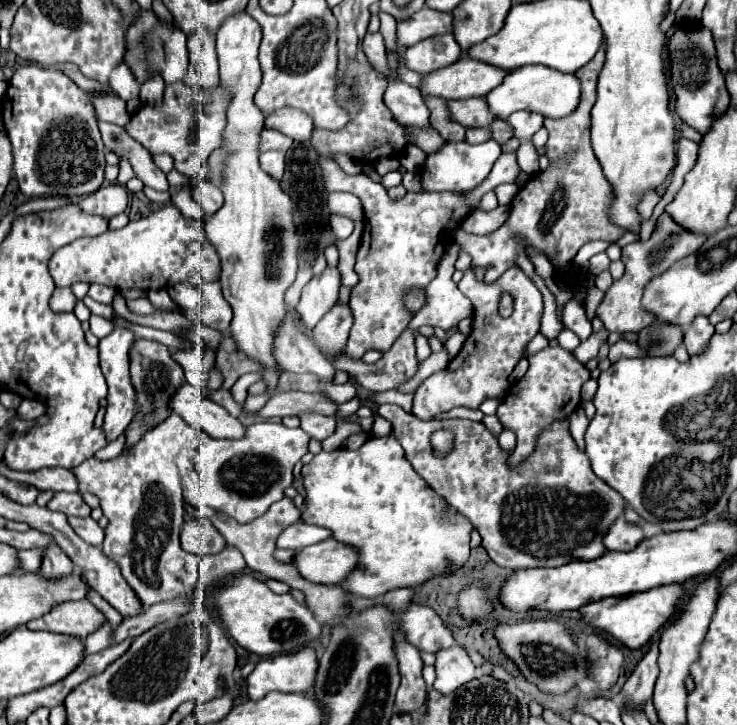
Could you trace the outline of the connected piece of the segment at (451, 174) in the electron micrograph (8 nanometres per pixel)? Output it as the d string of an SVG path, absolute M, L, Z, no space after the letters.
M494 139L480 143L480 145L468 145L466 141L464 143L444 143L444 147L438 153L428 155L426 165L420 173L422 185L426 191L470 191L488 177L500 153L502 149Z

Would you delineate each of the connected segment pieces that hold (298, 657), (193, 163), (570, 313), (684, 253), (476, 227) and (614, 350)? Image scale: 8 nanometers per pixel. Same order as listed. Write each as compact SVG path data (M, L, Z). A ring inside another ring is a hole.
M312 647L262 659L246 679L248 695L250 699L258 701L272 691L306 693L314 687L316 671L318 659Z
M184 83L166 85L162 105L142 105L132 115L132 121L126 129L136 141L144 143L144 147L152 155L158 155L158 153L172 155L174 167L180 173L188 177L196 177L196 179L210 179L208 177L208 157L216 147L220 147L222 131L226 127L224 109L228 101L230 97L222 87L216 87L212 93L206 93L200 89L192 89ZM194 123L198 123L198 135L194 143L188 143L190 127Z
M572 297L564 305L564 309L562 309L562 323L570 331L574 331L582 341L592 333L592 323L588 321L588 317L584 313L584 305L576 297Z
M662 213L656 221L656 229L648 241L638 241L632 245L626 245L622 249L622 261L626 265L624 275L612 283L612 287L606 291L596 315L602 319L604 327L612 333L626 333L626 331L640 331L642 327L648 327L656 317L650 311L642 309L642 291L650 279L656 275L662 275L672 267L672 263L688 257L690 253L698 251L702 243L706 241L706 235L696 235L684 227L680 227L668 213Z
M496 207L494 211L472 211L470 217L466 217L466 221L462 223L462 229L466 233L474 233L474 235L486 235L496 231L504 221L508 219L508 207Z
M618 341L610 347L610 353L608 353L608 359L612 363L616 363L618 359L622 357L642 357L644 351L636 345L636 343L628 343L628 341Z

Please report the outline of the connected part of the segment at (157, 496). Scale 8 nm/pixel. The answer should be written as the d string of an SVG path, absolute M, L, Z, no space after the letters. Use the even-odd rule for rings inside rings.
M170 415L164 423L148 431L138 445L130 449L128 455L120 455L110 461L98 461L98 459L88 459L80 463L74 471L78 483L80 483L80 493L94 493L100 497L100 507L104 511L104 517L108 517L108 527L104 529L106 537L102 543L102 551L106 557L116 561L122 569L124 579L128 579L128 585L134 589L138 599L144 605L160 603L160 601L170 601L178 597L196 577L198 573L200 558L194 553L188 553L180 545L180 529L182 529L182 519L184 519L184 497L182 497L182 487L180 487L180 475L176 467L176 453L194 437L198 431L194 427L188 427L180 415Z

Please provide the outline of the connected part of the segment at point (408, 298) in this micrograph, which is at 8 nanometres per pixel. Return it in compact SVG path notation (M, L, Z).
M410 289L406 291L404 295L404 305L406 305L406 309L412 313L412 315L416 315L424 305L426 305L426 293L424 293L424 289Z

